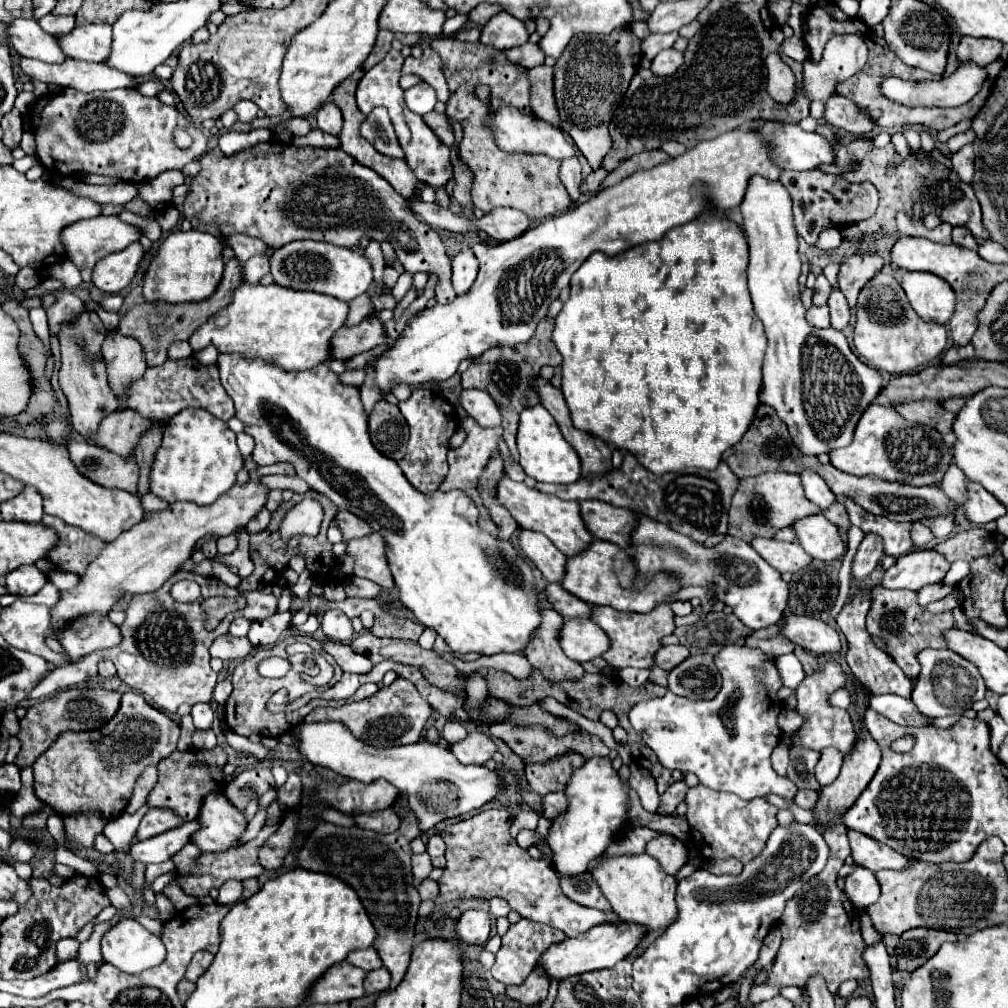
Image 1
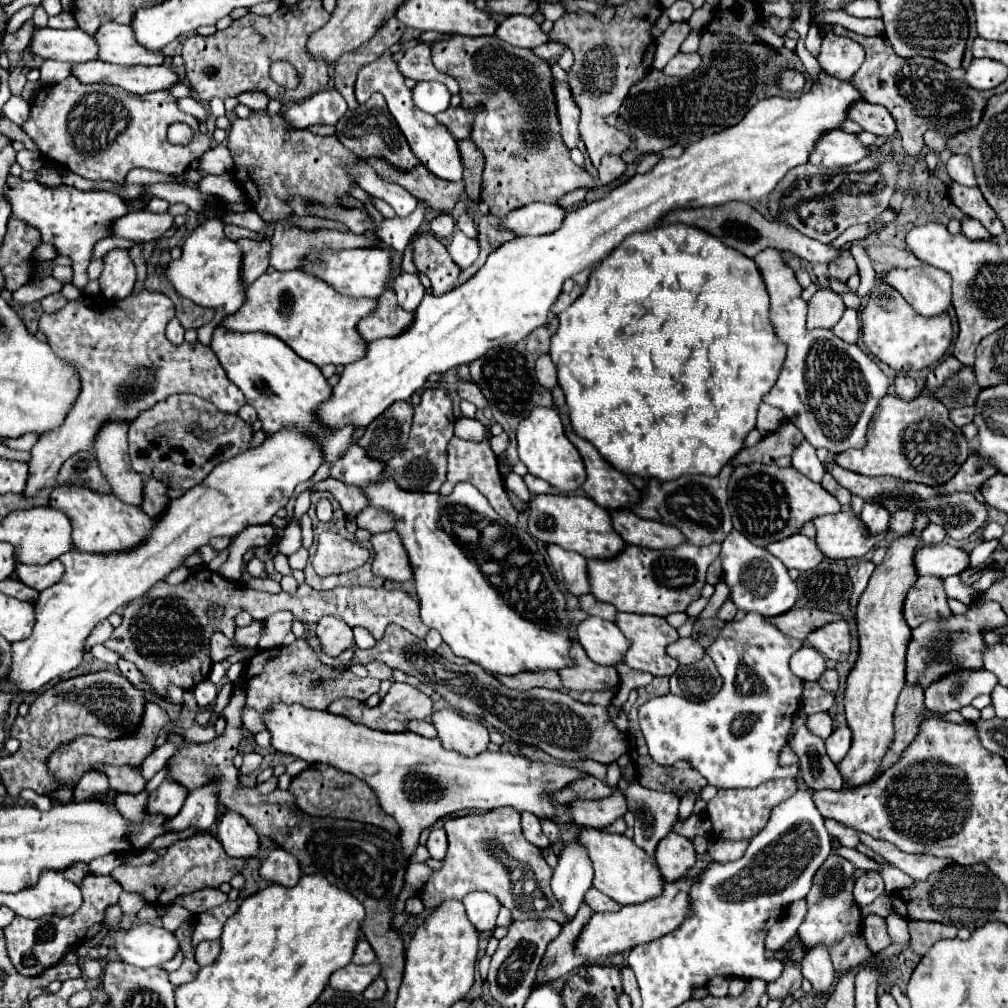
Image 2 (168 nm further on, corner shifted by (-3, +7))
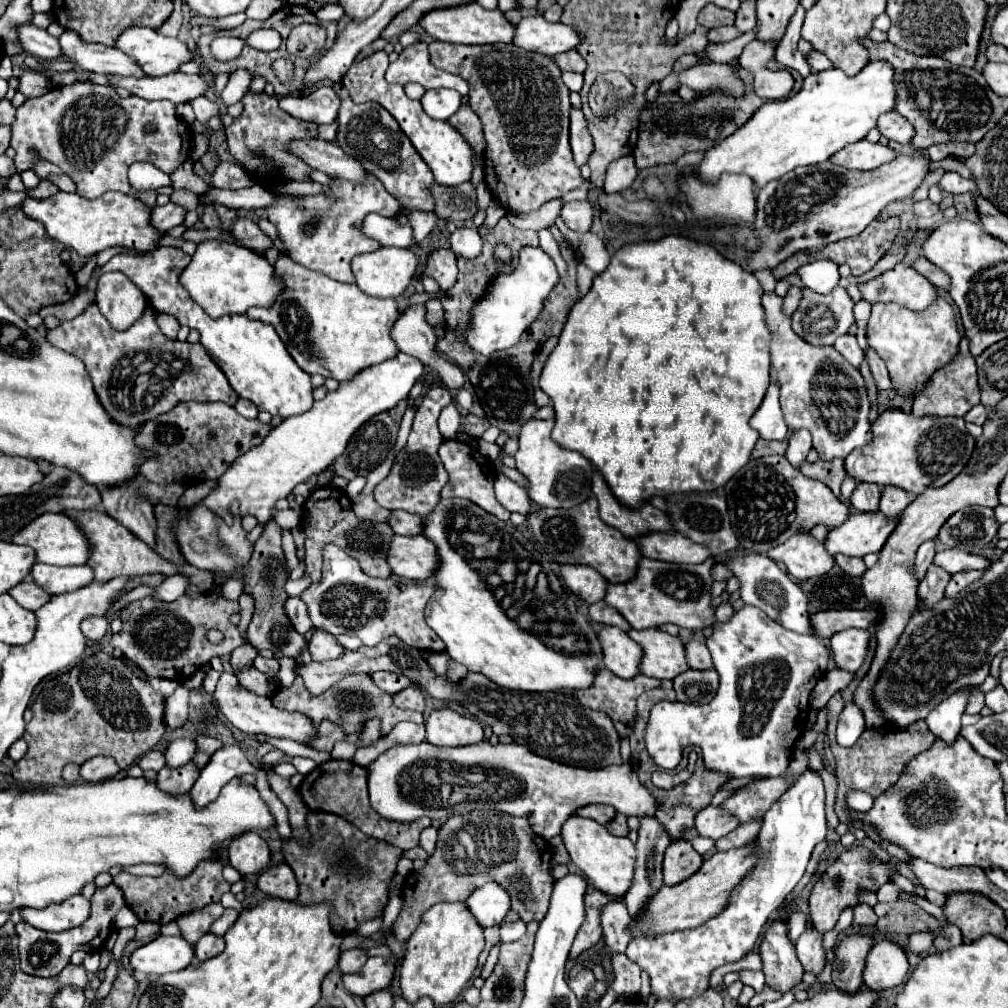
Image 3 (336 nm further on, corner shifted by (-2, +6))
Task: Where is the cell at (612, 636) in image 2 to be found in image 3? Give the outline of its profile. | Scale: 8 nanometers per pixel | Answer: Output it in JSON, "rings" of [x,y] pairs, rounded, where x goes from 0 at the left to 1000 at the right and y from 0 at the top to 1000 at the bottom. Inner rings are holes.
{"rings":[[[596,621],[592,627],[598,643],[598,659],[614,673],[628,673],[634,669],[634,653],[638,651],[636,641],[612,621]]]}

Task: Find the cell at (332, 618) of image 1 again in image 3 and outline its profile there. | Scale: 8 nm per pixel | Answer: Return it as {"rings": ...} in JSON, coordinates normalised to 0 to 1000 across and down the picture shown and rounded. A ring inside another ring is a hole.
{"rings":[[[313,623],[307,635],[307,647],[313,657],[322,657],[322,655],[332,655],[336,653],[342,643],[334,637],[334,633],[322,625]]]}

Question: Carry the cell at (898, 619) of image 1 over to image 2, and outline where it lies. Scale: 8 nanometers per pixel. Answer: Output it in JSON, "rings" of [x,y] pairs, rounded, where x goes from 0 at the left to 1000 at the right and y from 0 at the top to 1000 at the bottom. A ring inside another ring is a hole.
{"rings":[[[913,572],[897,598],[897,612],[905,624],[917,616],[940,612],[942,608],[944,606],[937,588],[937,574],[933,572]]]}

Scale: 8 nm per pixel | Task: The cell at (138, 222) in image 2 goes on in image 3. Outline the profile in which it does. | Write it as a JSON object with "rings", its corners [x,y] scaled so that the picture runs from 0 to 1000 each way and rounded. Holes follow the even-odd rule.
{"rings":[[[166,202],[166,204],[154,204],[150,208],[150,224],[158,230],[158,232],[164,232],[166,228],[178,224],[184,216],[184,208],[174,204],[174,202]]]}

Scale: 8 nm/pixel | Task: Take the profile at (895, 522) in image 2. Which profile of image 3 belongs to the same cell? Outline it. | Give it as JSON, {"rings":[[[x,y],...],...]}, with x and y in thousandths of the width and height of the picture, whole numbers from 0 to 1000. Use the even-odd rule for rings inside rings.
{"rings":[[[878,482],[874,488],[874,508],[880,514],[890,514],[894,512],[894,508],[900,504],[900,500],[906,496],[906,490],[900,490],[894,484],[888,482]]]}

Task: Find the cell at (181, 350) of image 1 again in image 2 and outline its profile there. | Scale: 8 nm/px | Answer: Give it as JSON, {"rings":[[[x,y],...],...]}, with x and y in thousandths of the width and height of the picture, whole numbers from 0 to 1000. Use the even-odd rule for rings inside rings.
{"rings":[[[169,316],[169,322],[165,324],[165,334],[167,334],[171,340],[175,340],[175,342],[183,338],[183,326],[181,326],[179,318]]]}

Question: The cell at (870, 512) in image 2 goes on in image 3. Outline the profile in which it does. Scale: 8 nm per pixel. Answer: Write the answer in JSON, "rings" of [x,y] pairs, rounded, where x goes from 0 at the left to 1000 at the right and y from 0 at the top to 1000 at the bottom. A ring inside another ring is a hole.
{"rings":[[[850,480],[844,500],[848,506],[854,508],[868,508],[872,506],[872,496],[874,496],[874,484],[870,480]]]}

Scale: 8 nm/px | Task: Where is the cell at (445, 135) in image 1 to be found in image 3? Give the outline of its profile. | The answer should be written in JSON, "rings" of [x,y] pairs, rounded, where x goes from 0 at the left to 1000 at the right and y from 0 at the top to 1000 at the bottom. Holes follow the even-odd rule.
{"rings":[[[459,103],[445,119],[443,119],[455,133],[459,133],[459,137],[463,137],[463,141],[467,143],[467,147],[473,153],[479,153],[481,149],[481,137],[479,137],[479,129],[477,129],[477,119],[475,115],[465,107],[465,103]]]}

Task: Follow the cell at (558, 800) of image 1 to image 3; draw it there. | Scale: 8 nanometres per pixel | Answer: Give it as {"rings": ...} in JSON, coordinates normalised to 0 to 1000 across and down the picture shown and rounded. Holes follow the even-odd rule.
{"rings":[[[610,808],[610,812],[604,815],[604,817],[600,817],[600,821],[608,827],[608,829],[622,829],[622,825],[624,825],[624,821],[622,821],[622,810],[618,810],[618,808]]]}

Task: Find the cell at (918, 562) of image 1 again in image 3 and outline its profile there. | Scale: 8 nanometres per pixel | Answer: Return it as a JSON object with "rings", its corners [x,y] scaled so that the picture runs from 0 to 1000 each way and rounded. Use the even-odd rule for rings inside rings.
{"rings":[[[936,546],[936,548],[928,550],[926,560],[934,562],[941,569],[949,569],[949,567],[959,567],[959,565],[979,563],[983,560],[983,556],[977,552],[969,552],[969,550],[961,550],[961,548],[953,548],[953,546]]]}

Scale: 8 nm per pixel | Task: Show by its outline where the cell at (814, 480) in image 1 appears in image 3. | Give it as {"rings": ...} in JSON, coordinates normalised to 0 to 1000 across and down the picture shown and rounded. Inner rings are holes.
{"rings":[[[789,427],[783,435],[783,444],[781,444],[785,462],[793,466],[801,454],[803,446],[805,446],[805,431],[801,427]]]}

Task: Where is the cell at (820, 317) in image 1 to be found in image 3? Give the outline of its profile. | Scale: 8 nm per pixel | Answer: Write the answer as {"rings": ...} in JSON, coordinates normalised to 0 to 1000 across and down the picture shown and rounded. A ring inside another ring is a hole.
{"rings":[[[830,284],[824,292],[816,294],[816,292],[811,292],[803,286],[797,288],[797,296],[795,296],[795,302],[793,306],[787,310],[787,327],[801,339],[805,341],[826,341],[828,335],[832,331],[838,331],[842,327],[842,323],[846,321],[846,298],[844,294],[840,292],[838,286]]]}

